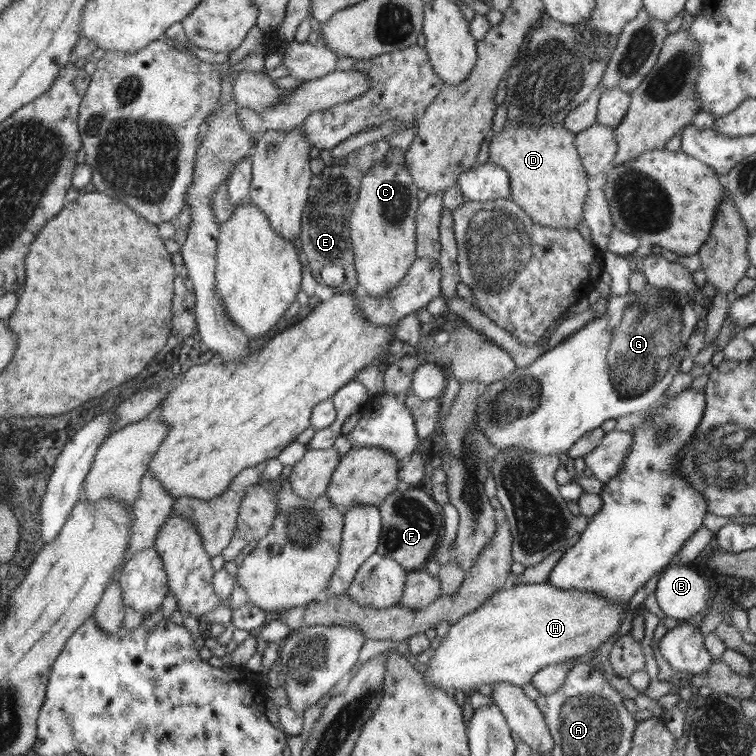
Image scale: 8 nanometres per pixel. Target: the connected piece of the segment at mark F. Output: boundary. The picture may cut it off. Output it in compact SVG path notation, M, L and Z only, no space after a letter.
M419 487L397 489L378 506L382 530L376 552L400 563L406 571L418 570L428 562L438 536L442 535L442 506Z

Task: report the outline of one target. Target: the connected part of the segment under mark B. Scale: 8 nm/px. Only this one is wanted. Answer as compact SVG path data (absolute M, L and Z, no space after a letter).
M674 564L659 574L655 589L660 610L679 622L696 621L706 610L716 591L711 580L704 580L692 565Z

